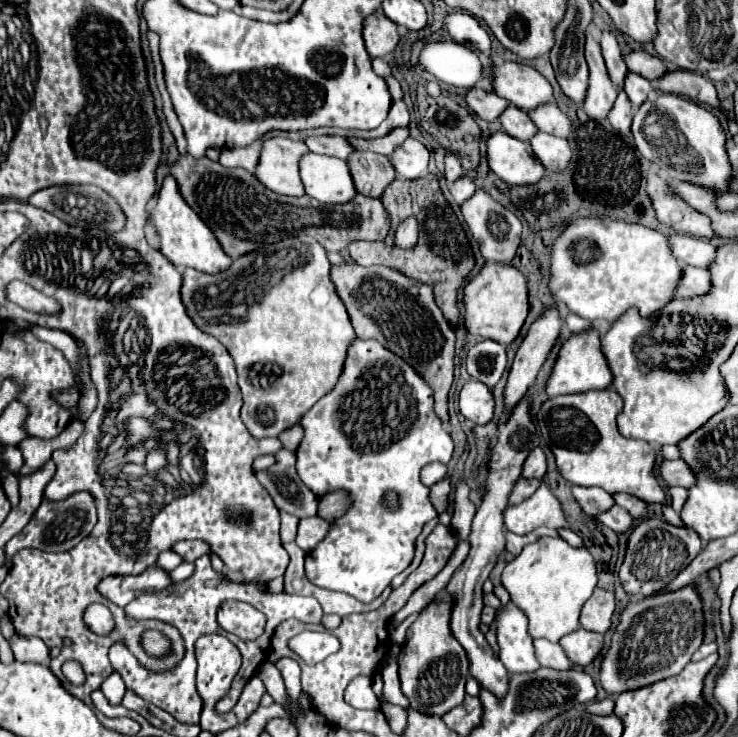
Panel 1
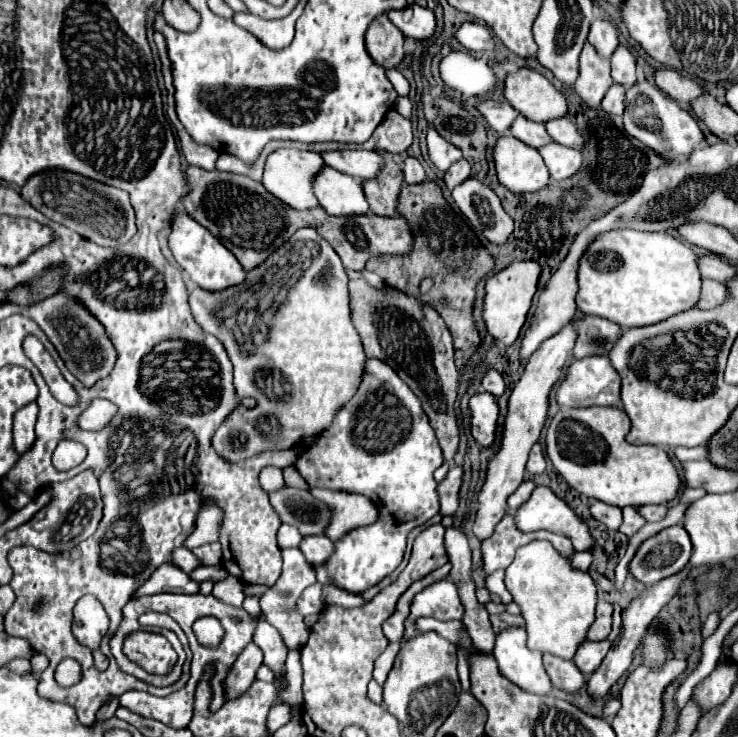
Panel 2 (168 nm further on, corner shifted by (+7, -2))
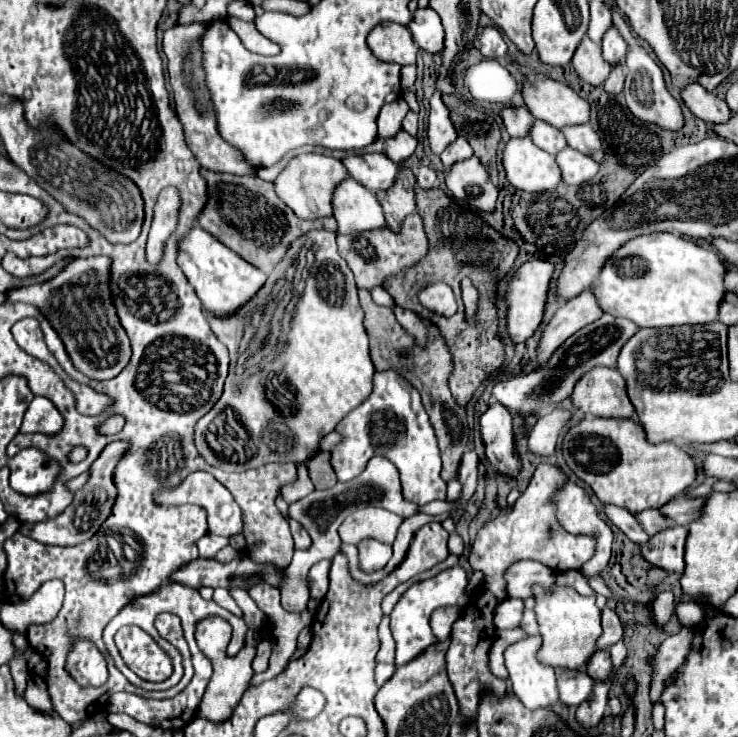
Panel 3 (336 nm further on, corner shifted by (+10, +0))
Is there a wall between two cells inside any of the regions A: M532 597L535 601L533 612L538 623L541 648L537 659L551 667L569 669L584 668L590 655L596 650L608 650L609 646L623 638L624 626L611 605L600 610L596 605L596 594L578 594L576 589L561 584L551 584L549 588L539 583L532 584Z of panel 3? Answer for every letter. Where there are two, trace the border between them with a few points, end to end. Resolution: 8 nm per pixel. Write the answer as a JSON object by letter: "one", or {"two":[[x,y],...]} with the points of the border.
{"A":{"two":[[602,610],[600,612],[601,631],[595,640],[596,649]]}}

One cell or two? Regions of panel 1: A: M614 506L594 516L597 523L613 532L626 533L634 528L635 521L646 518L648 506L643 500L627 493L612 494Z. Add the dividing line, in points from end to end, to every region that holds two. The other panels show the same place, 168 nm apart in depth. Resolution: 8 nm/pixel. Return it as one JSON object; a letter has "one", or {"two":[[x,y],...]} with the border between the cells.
{"A":{"two":[[614,504],[618,504],[635,520]]}}

